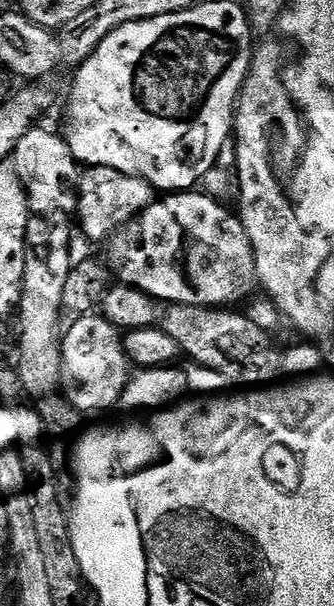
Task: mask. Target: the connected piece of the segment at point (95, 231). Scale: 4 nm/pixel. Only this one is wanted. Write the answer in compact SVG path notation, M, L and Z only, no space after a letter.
M99 165L85 168L79 176L76 218L80 221L83 235L90 241L107 240L118 226L118 215L126 219L142 212L155 200L154 187L136 176L124 175L114 168Z

